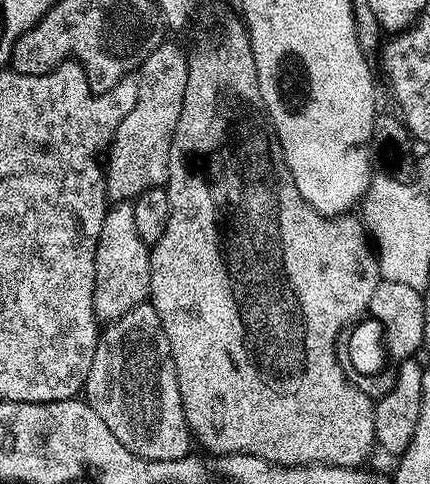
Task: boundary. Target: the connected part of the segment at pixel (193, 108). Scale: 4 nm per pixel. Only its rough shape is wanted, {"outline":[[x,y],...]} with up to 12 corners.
{"outline":[[248,27],[191,51],[148,293],[191,437],[364,464],[382,281],[284,168]]}

